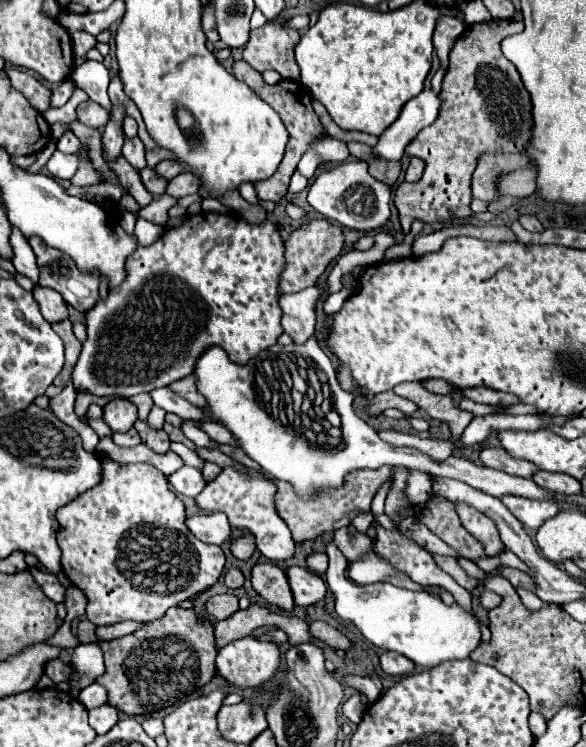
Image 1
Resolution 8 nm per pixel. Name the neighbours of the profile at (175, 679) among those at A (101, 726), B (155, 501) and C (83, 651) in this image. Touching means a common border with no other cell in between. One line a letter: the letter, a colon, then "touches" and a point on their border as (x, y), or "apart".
A: touches (113, 706)
B: touches (161, 617)
C: touches (102, 659)

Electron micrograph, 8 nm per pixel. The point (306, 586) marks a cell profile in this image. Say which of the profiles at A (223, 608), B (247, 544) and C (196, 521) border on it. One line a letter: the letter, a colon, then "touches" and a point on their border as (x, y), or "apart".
A: apart
B: apart
C: apart

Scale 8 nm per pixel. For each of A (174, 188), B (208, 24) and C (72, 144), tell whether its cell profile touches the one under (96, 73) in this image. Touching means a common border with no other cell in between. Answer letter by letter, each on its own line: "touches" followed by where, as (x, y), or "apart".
A: apart
B: apart
C: apart

